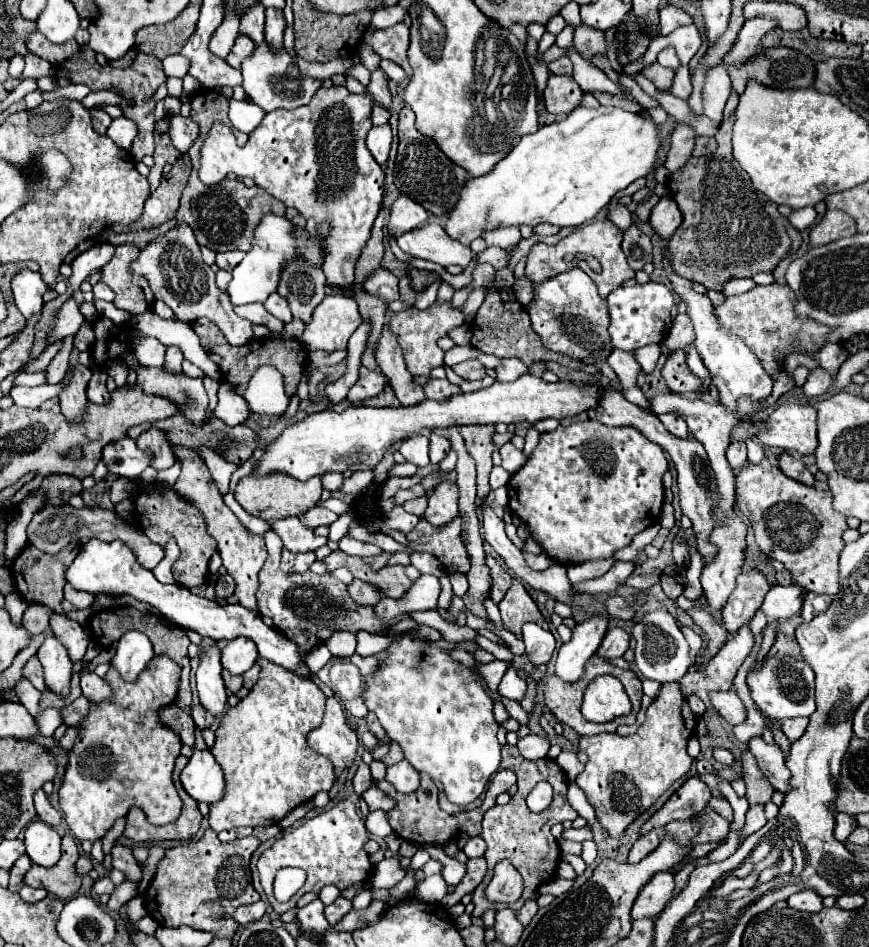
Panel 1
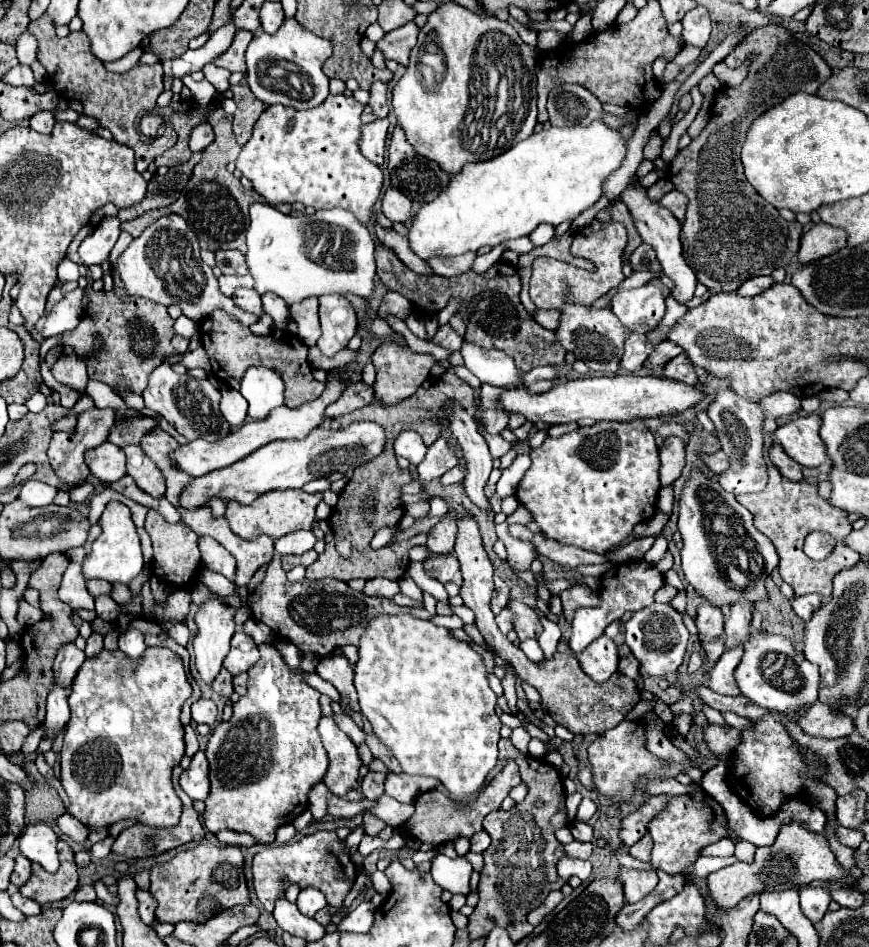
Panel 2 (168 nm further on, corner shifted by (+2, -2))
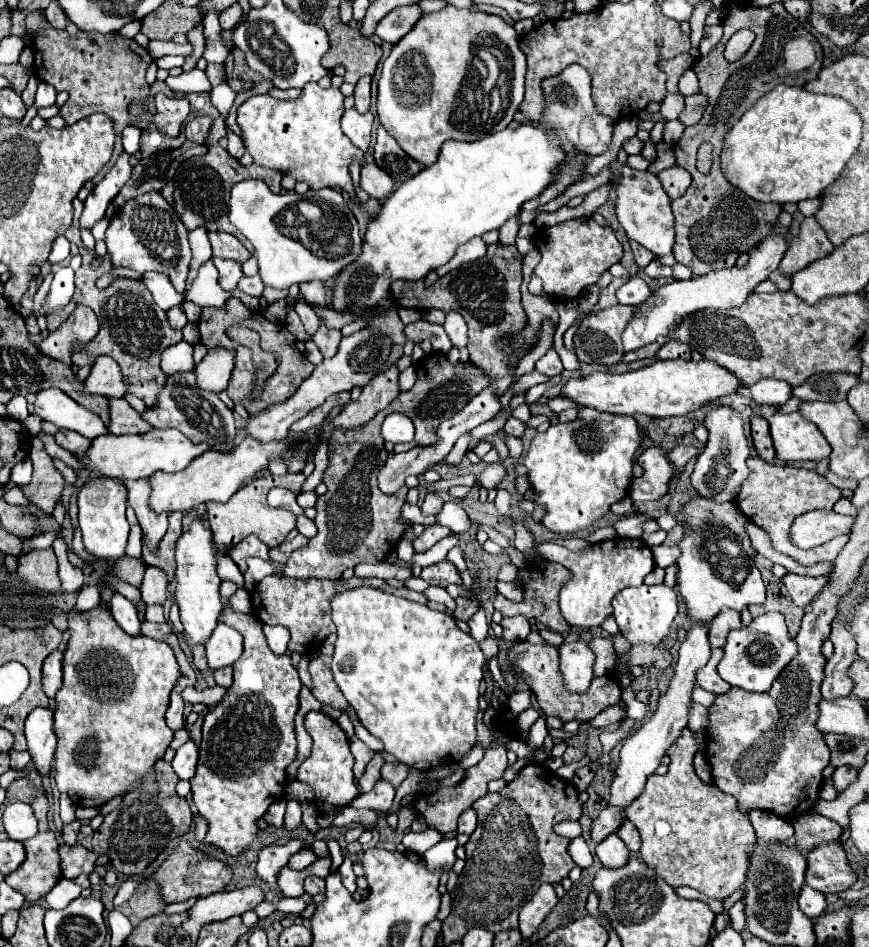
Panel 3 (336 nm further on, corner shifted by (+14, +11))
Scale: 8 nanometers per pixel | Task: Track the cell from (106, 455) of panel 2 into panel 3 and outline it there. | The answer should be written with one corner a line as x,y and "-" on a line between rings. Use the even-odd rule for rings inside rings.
63,430
63,432
55,434
55,442
61,448
65,448
71,454
77,454
77,456
83,456
89,450
89,444
91,444
89,438
81,436
79,432
73,432
73,430

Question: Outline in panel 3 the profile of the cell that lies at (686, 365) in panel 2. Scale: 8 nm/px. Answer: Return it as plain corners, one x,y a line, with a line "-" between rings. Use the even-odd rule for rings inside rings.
669,340
661,346
661,350
657,352
657,360
673,360
673,358
681,358
681,360
689,360
691,358
691,350
687,344

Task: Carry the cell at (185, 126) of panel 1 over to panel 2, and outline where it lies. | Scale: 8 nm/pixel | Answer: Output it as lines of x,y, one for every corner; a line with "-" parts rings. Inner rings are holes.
207,123
207,125
197,125
191,133
191,139
189,139
189,147
191,151
203,151
205,147
209,147
215,139
215,133
213,133
213,127

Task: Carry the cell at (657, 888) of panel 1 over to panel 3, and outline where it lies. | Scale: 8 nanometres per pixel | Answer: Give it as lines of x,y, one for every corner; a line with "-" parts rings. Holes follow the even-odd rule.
617,834
607,836
599,846
597,846
597,858
605,868
621,868
629,862
629,850
621,842

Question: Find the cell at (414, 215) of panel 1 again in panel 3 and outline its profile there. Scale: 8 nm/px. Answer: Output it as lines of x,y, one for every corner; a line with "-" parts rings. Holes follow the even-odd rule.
375,164
361,168
361,188
377,200
385,200
393,192
393,180

